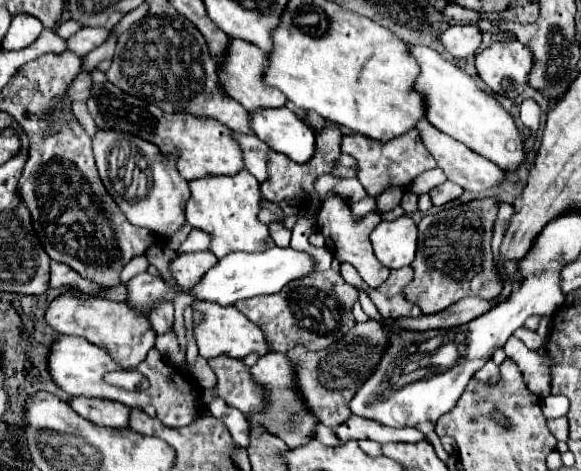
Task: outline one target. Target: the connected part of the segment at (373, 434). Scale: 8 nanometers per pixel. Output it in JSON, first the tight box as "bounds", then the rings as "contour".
{"bounds":[334,416,424,444],"contour":[[[350,416],[342,426],[334,428],[334,434],[346,442],[346,440],[376,440],[380,444],[386,442],[420,442],[424,440],[424,434],[418,432],[418,428],[390,428],[382,426],[378,422],[372,422],[370,418],[358,418]]]}

